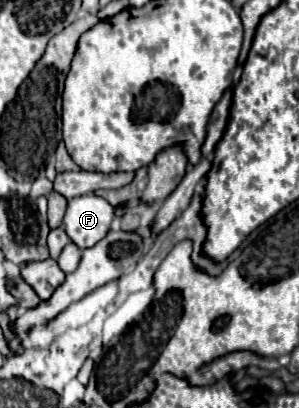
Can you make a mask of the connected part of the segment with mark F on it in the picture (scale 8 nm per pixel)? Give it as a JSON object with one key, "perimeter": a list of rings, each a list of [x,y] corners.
{"perimeter":[[[86,194],[72,198],[64,216],[64,230],[68,238],[80,248],[92,248],[108,232],[114,218],[114,208],[100,196]]]}

